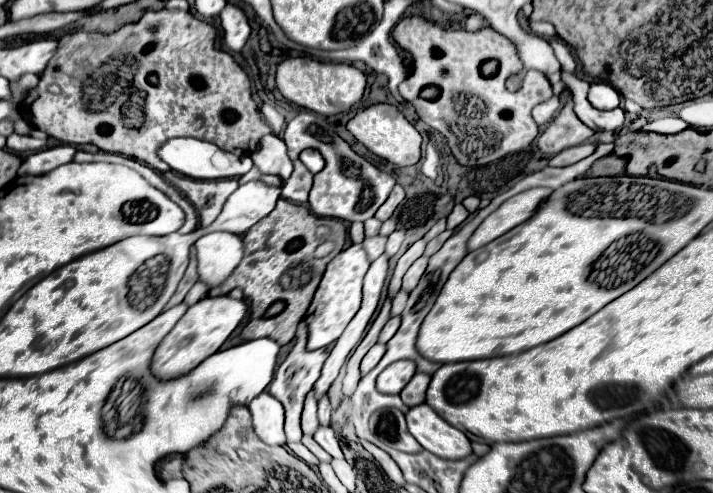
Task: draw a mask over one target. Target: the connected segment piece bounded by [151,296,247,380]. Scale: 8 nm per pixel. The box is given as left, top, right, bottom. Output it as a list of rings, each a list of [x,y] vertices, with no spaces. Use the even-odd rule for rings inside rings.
[[[229,296],[219,298],[203,298],[197,304],[193,304],[181,320],[175,324],[175,328],[163,338],[159,348],[155,350],[155,358],[151,364],[151,370],[157,378],[169,380],[177,378],[183,372],[189,372],[195,368],[201,360],[211,356],[221,348],[221,344],[231,336],[231,332],[239,326],[243,314],[247,312],[247,306],[243,300],[233,300]]]

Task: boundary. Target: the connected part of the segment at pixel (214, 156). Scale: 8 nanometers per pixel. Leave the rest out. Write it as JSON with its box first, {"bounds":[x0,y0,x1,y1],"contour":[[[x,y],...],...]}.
{"bounds":[157,138,253,179],"contour":[[[171,138],[157,150],[157,154],[159,154],[159,158],[163,162],[169,164],[171,170],[194,179],[239,178],[247,174],[251,170],[251,166],[253,166],[249,156],[235,156],[231,152],[221,150],[219,146],[215,146],[211,142],[197,140],[197,138]]]}

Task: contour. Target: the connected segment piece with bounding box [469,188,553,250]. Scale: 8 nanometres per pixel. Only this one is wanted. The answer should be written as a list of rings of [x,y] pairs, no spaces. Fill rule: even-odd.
[[[531,188],[525,190],[513,198],[509,198],[503,206],[499,206],[493,214],[489,214],[481,226],[475,230],[475,234],[469,240],[469,250],[477,250],[491,240],[503,236],[511,228],[523,224],[533,216],[537,206],[549,198],[553,190],[551,188]]]

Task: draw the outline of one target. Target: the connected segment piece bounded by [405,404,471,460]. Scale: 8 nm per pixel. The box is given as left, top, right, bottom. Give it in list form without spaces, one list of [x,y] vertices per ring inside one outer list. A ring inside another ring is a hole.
[[[427,404],[409,408],[405,418],[407,418],[407,428],[411,436],[431,454],[447,460],[465,458],[471,454],[469,438],[461,430],[447,424]]]

